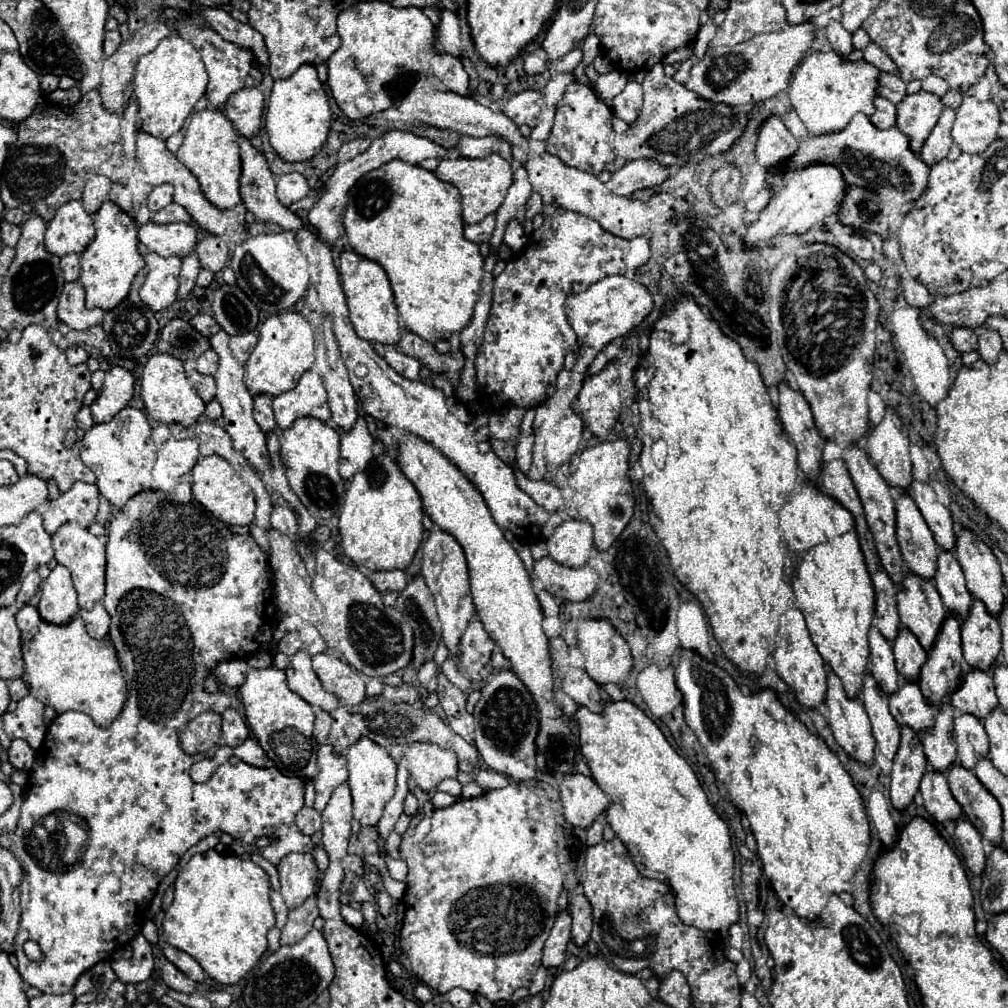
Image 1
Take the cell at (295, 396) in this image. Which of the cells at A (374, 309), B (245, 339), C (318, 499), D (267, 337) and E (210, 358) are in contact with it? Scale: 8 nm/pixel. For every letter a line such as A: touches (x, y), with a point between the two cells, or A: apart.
A: apart
B: apart
C: touches (303, 416)
D: touches (292, 387)
E: apart

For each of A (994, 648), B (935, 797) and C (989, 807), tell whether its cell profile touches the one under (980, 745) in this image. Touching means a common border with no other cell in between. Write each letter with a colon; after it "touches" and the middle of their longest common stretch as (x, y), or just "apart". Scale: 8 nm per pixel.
A: apart
B: apart
C: touches (964, 767)

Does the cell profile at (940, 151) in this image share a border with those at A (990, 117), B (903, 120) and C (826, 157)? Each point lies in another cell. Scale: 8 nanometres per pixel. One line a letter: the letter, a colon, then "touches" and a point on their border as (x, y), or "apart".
A: touches (951, 128)
B: touches (932, 129)
C: touches (923, 160)

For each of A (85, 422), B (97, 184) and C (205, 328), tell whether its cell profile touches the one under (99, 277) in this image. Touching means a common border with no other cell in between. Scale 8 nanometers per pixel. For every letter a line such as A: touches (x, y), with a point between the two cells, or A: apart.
A: apart
B: touches (99, 208)
C: apart

